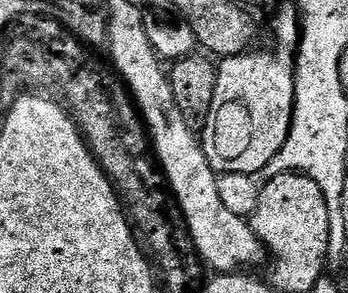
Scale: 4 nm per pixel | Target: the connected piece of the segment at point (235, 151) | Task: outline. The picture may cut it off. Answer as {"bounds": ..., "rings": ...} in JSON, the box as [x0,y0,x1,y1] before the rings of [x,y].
{"bounds":[202,32,300,175],"rings":[[[294,32],[289,36],[288,42],[292,46],[280,46],[277,50],[256,48],[251,52],[223,59],[219,63],[214,100],[210,104],[210,116],[202,131],[202,145],[206,152],[206,160],[212,165],[217,175],[259,175],[266,168],[266,164],[270,164],[270,160],[274,160],[274,156],[278,156],[278,152],[286,144],[294,121],[294,111],[298,106],[294,102],[294,88],[296,87],[296,56],[300,34]]]}

